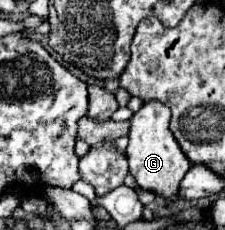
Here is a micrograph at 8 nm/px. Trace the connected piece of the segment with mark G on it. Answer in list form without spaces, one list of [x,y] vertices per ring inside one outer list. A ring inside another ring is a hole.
[[[144,103],[144,107],[130,119],[130,143],[126,147],[126,157],[130,163],[130,173],[140,189],[174,201],[178,197],[180,181],[190,169],[190,159],[186,159],[186,155],[170,135],[168,125],[170,109],[164,103]]]

